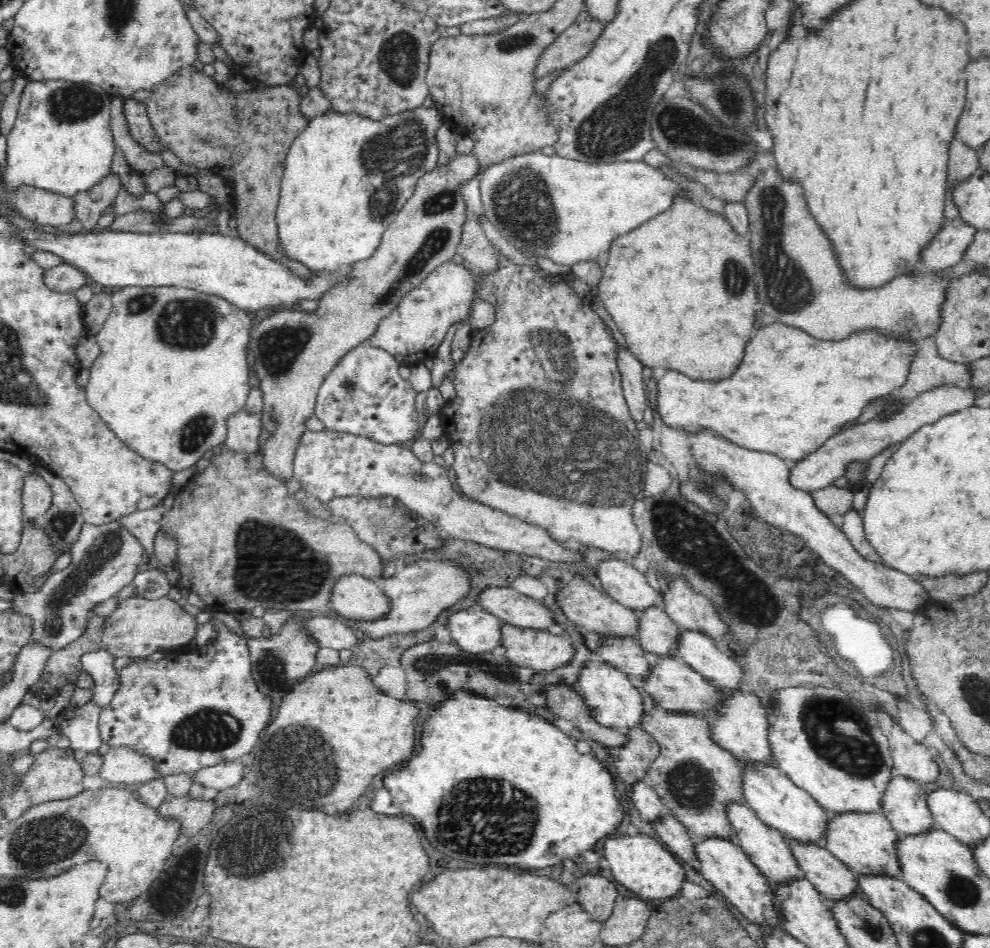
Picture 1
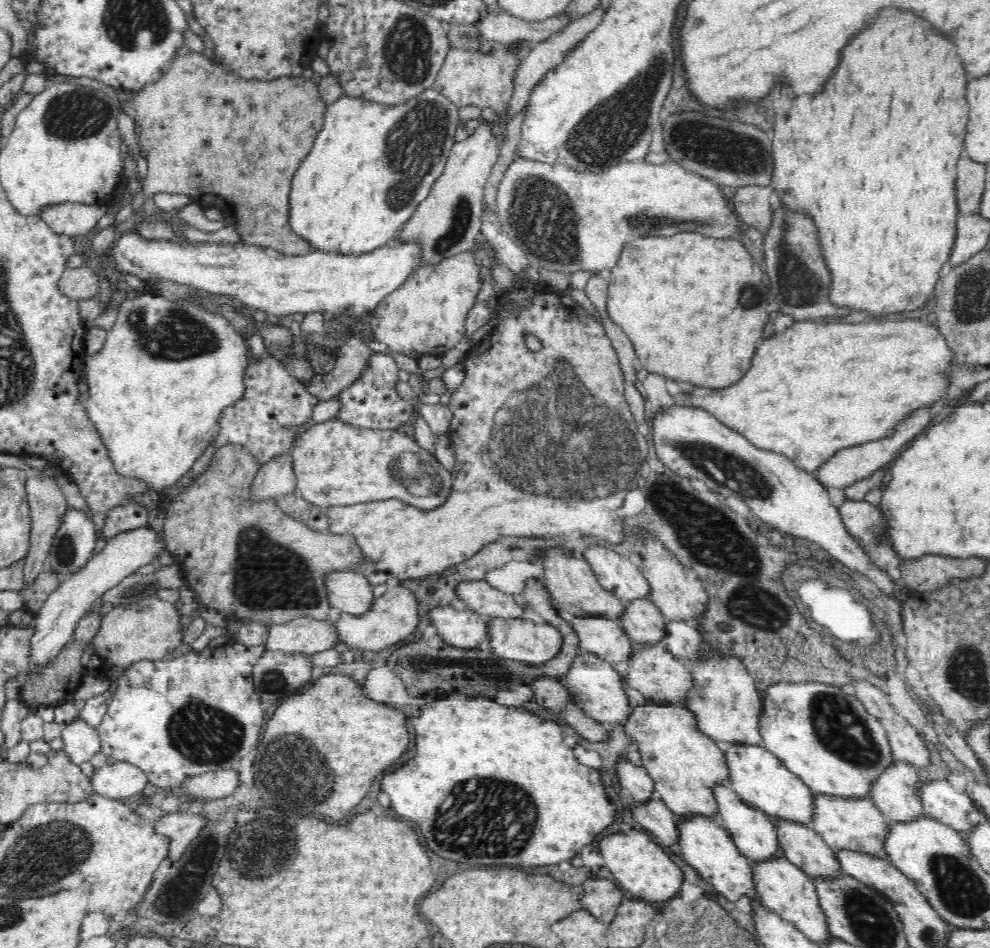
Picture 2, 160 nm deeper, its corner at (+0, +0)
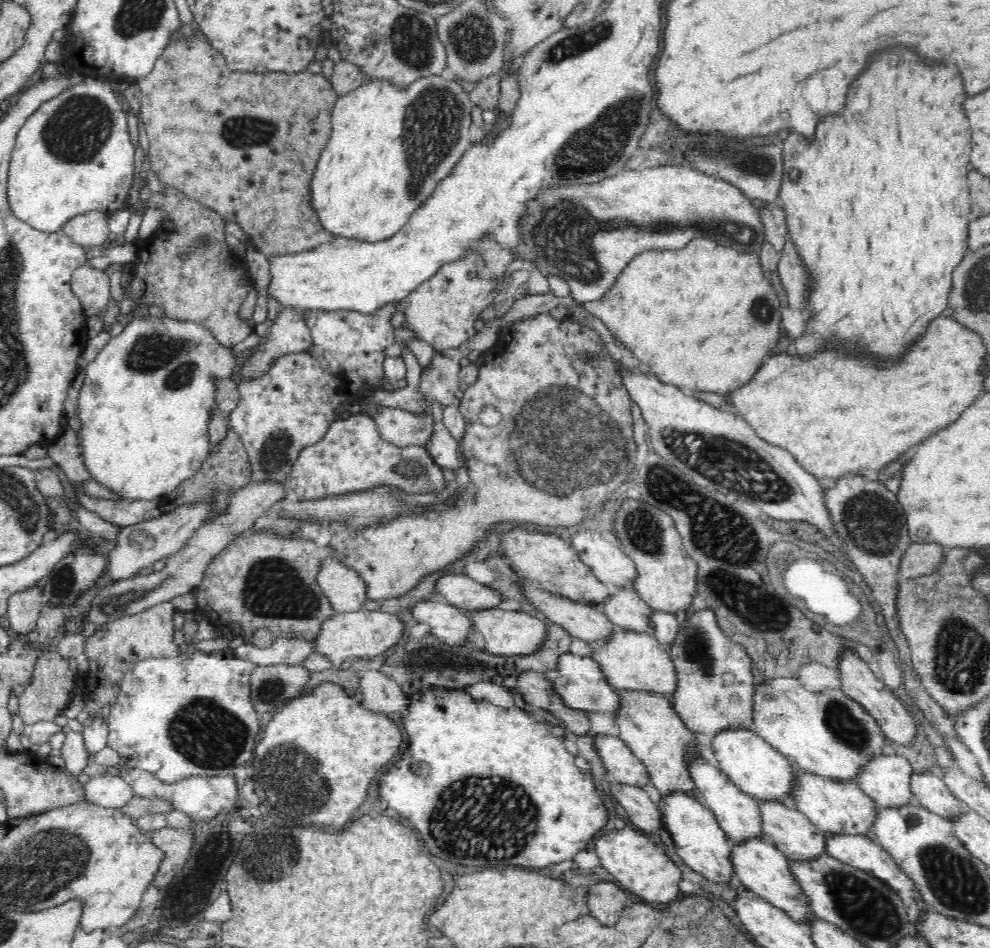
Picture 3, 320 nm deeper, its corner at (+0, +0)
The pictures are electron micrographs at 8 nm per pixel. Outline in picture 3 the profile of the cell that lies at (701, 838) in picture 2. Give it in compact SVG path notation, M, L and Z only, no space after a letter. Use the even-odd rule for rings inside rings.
M682 793L662 797L658 805L662 809L664 828L670 834L679 858L706 880L716 884L730 884L736 876L732 863L735 843L729 840L715 814L696 799Z

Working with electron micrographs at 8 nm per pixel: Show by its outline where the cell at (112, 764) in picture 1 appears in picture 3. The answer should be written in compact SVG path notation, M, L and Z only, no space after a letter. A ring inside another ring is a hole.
M114 771L90 777L84 789L86 801L102 807L124 807L136 796L132 785Z

